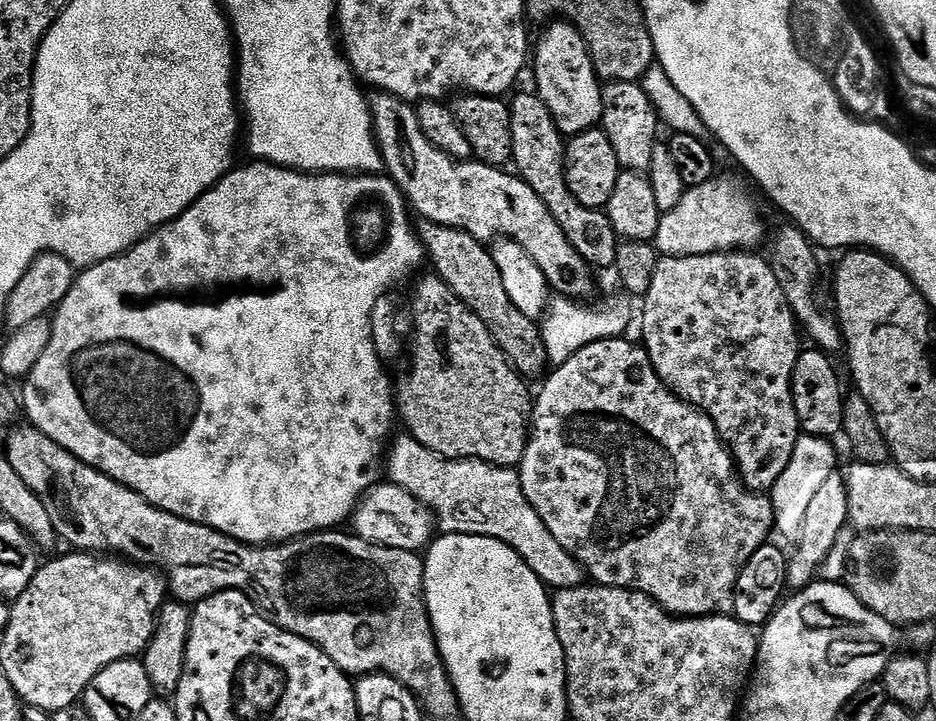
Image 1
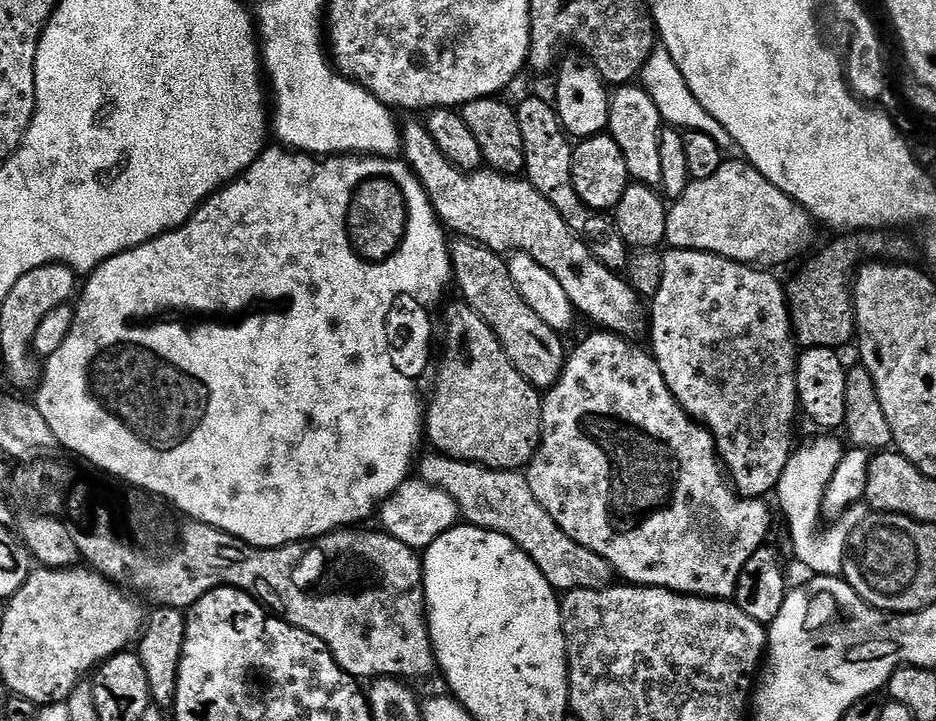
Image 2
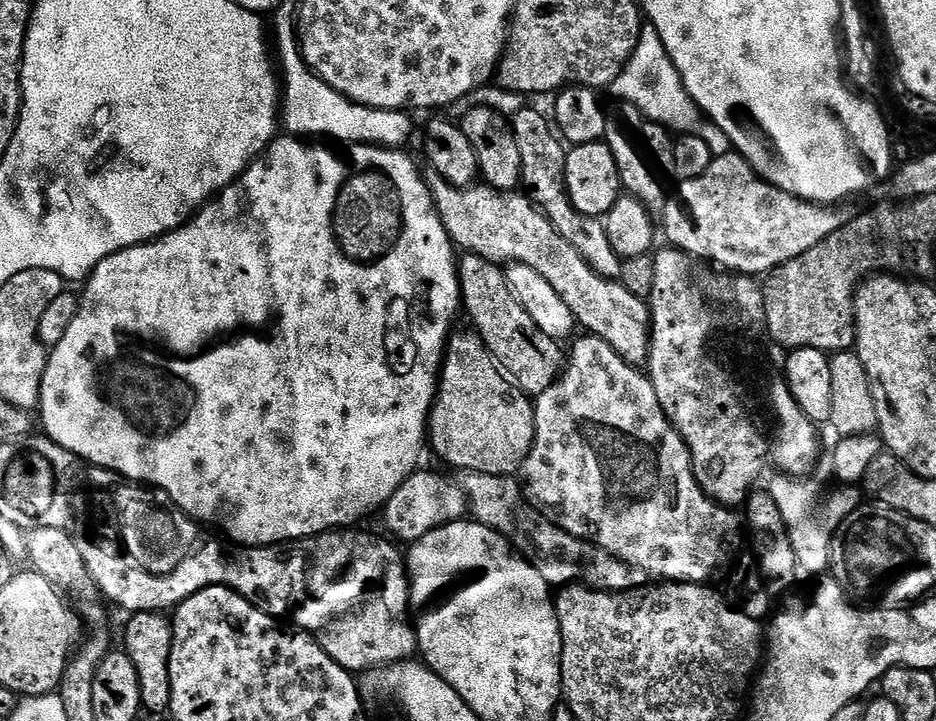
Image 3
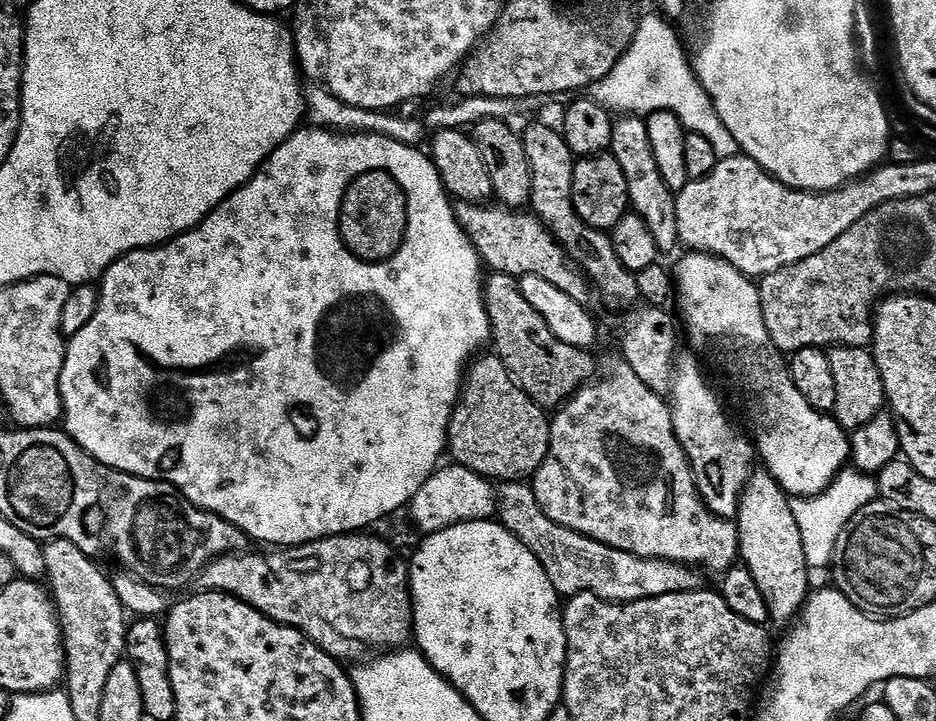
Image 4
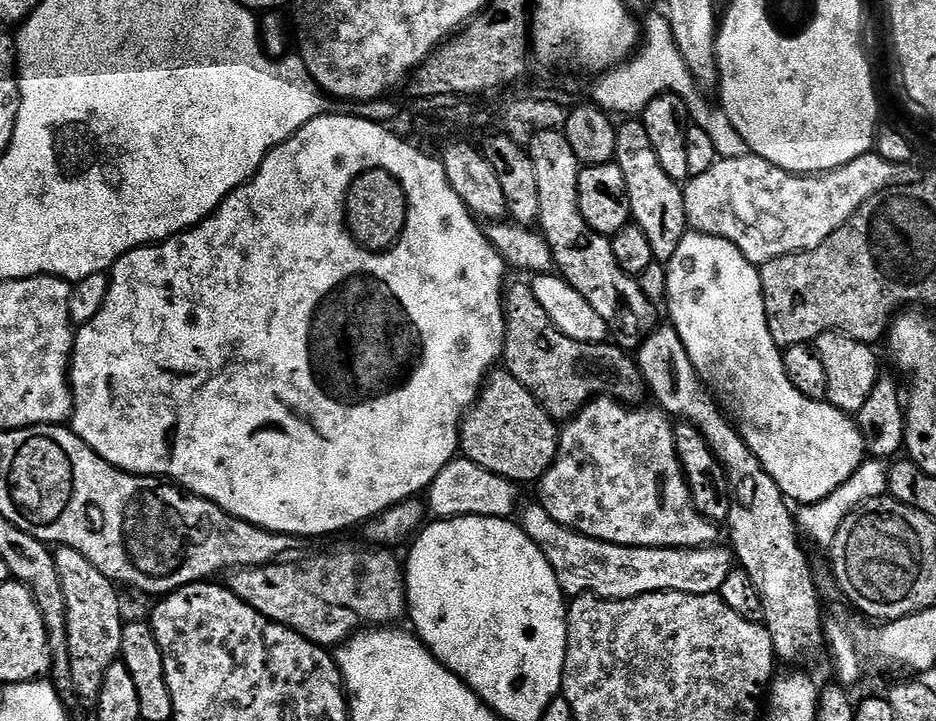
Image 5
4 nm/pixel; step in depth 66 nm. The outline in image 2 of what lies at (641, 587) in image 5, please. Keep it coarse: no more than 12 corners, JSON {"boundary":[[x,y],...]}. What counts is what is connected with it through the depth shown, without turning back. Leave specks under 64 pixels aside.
{"boundary":[[443,454],[419,479],[467,523],[510,537],[553,588],[592,586],[604,561],[528,495],[519,471]]}

